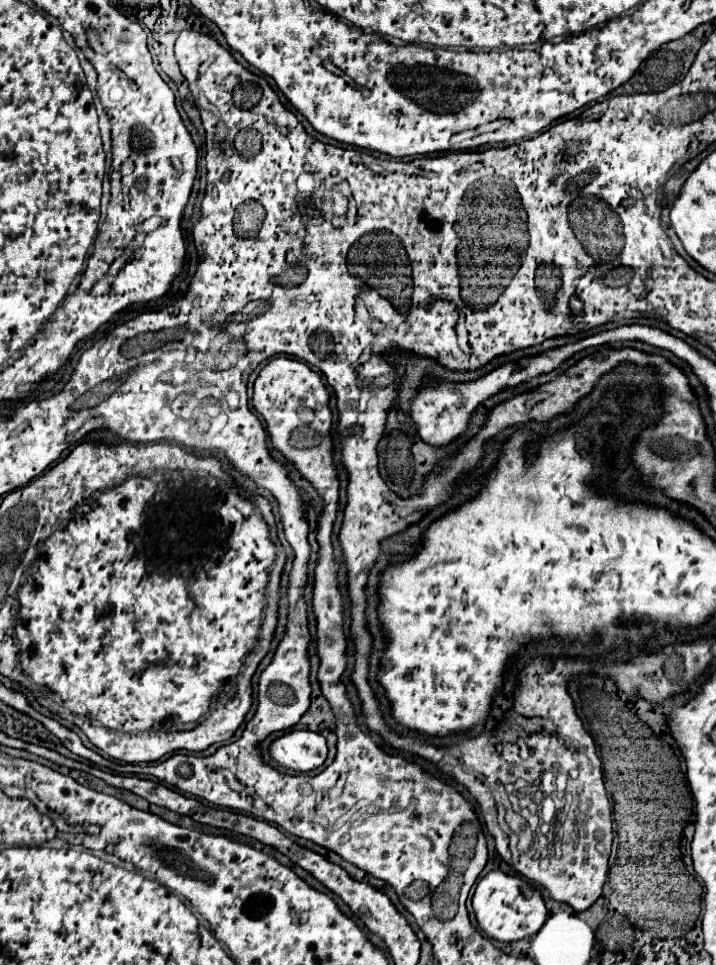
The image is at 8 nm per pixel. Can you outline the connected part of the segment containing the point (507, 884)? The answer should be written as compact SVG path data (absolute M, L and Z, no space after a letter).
M490 871L478 881L472 897L472 907L480 929L488 937L498 941L520 941L524 937L536 935L548 915L542 893L530 881L522 877L506 875L502 871Z

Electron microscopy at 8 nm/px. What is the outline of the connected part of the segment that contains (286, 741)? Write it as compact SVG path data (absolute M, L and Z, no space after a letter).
M290 731L270 745L272 757L294 771L314 771L328 757L326 739L314 731Z

